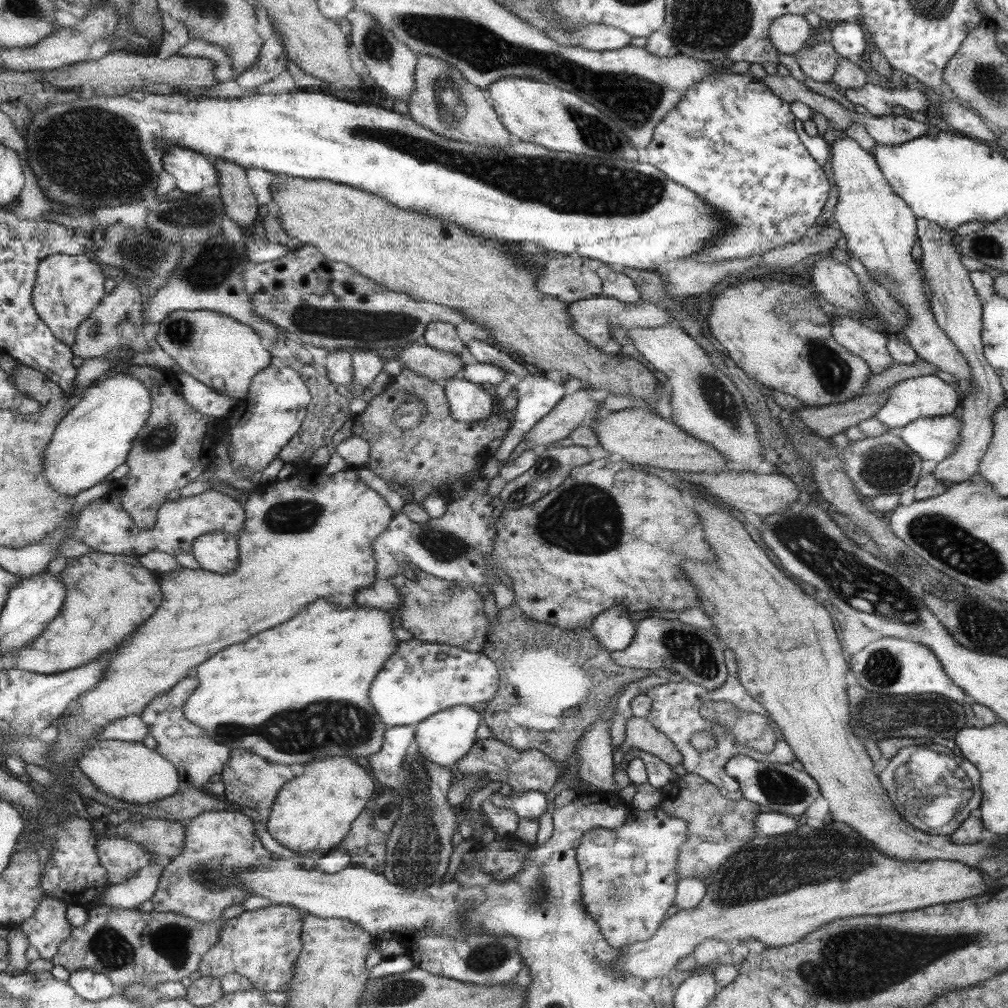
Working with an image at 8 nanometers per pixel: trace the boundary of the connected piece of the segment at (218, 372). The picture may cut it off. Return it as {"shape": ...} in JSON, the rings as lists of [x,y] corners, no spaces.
{"shape":[[[210,310],[170,313],[160,324],[155,340],[181,366],[183,372],[197,378],[217,394],[229,398],[244,399],[249,394],[253,378],[270,364],[271,352],[262,348],[260,338],[252,327]]]}

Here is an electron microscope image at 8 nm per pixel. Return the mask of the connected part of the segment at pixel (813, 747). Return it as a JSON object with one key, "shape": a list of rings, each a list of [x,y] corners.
{"shape":[[[691,495],[691,498],[694,498],[694,510],[696,514],[700,516],[702,520],[702,528],[706,530],[706,542],[710,544],[712,548],[712,554],[716,556],[714,561],[708,561],[708,563],[700,563],[698,560],[688,560],[684,562],[684,574],[686,574],[686,580],[690,580],[696,588],[696,594],[698,594],[697,600],[700,602],[700,605],[706,616],[712,620],[714,628],[716,629],[717,636],[726,642],[727,649],[729,653],[733,653],[738,660],[738,678],[742,686],[749,692],[750,696],[756,701],[762,704],[764,708],[769,712],[772,720],[776,722],[780,730],[783,732],[783,736],[786,739],[786,742],[790,745],[792,752],[796,759],[798,759],[802,764],[804,764],[805,771],[818,783],[819,792],[821,792],[824,799],[828,800],[830,805],[830,815],[832,815],[833,821],[844,822],[848,824],[854,831],[858,831],[859,834],[866,834],[866,838],[870,838],[870,842],[874,842],[874,846],[878,846],[878,850],[882,850],[884,854],[890,854],[892,858],[902,858],[903,862],[916,861],[916,862],[926,862],[929,860],[958,860],[958,862],[970,862],[970,866],[976,866],[982,858],[986,856],[992,856],[996,854],[996,850],[992,846],[984,846],[984,844],[954,844],[950,842],[950,836],[948,835],[930,835],[925,834],[924,831],[920,831],[904,818],[900,812],[892,806],[892,802],[888,800],[888,794],[885,790],[885,787],[882,786],[881,780],[878,780],[878,776],[872,772],[874,764],[870,760],[870,756],[866,754],[864,746],[860,744],[860,738],[854,734],[854,730],[850,728],[850,708],[848,708],[848,698],[846,698],[846,682],[844,682],[844,672],[848,668],[846,660],[844,660],[844,654],[842,654],[842,648],[840,648],[840,642],[836,638],[836,630],[834,630],[834,624],[832,624],[832,618],[830,618],[830,612],[818,604],[816,600],[812,600],[810,596],[806,596],[802,592],[802,588],[798,584],[794,584],[780,568],[776,568],[772,564],[772,560],[768,558],[768,554],[756,544],[748,532],[747,528],[744,528],[742,522],[738,522],[734,516],[726,514],[724,510],[720,510],[718,506],[714,506],[712,502],[706,502],[702,500],[704,496],[694,496]]]}

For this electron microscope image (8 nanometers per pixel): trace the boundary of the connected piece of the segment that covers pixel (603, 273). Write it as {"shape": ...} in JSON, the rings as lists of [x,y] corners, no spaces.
{"shape":[[[602,264],[596,272],[602,279],[602,292],[598,296],[628,304],[638,303],[641,300],[641,291],[637,289],[636,283],[623,272],[615,272],[606,264]]]}

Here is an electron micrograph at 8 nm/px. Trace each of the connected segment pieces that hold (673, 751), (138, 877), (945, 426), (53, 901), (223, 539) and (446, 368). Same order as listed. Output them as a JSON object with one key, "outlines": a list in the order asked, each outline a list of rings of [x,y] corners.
{"outlines":[[[[633,716],[627,720],[625,729],[626,738],[620,745],[621,753],[627,754],[630,748],[638,748],[657,756],[670,766],[682,764],[682,755],[676,745],[647,718]]],[[[157,864],[142,868],[129,882],[112,885],[106,891],[102,905],[112,904],[118,908],[139,908],[142,902],[151,900],[154,896],[162,874],[163,867]]],[[[958,413],[922,418],[903,426],[897,434],[922,460],[943,462],[960,445],[962,422]]],[[[46,897],[36,914],[20,926],[31,937],[31,944],[40,950],[42,958],[46,960],[53,960],[64,942],[72,937],[74,926],[66,916],[68,905],[58,898]]],[[[224,531],[204,534],[194,541],[191,553],[202,569],[214,574],[232,574],[240,564],[237,537]]],[[[416,342],[397,350],[396,357],[404,369],[412,369],[415,374],[430,378],[430,381],[453,378],[464,366],[460,355],[421,346]]]]}

